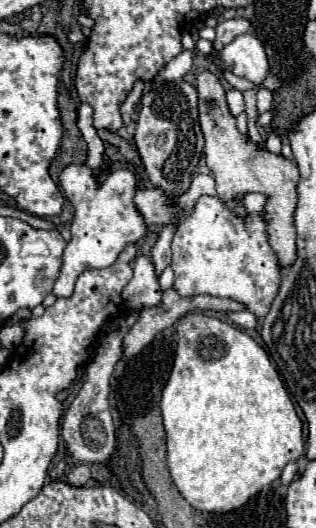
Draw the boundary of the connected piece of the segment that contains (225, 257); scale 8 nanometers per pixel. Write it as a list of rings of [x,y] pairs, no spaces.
[[[261,193],[245,195],[245,207],[249,217],[239,219],[233,215],[233,211],[223,207],[219,197],[203,195],[197,201],[193,213],[177,223],[177,231],[171,243],[171,269],[175,271],[173,289],[185,297],[207,293],[239,301],[257,315],[257,331],[261,329],[261,321],[269,313],[281,279],[281,267],[273,249],[267,243],[265,221],[261,219],[265,201],[267,197]]]

